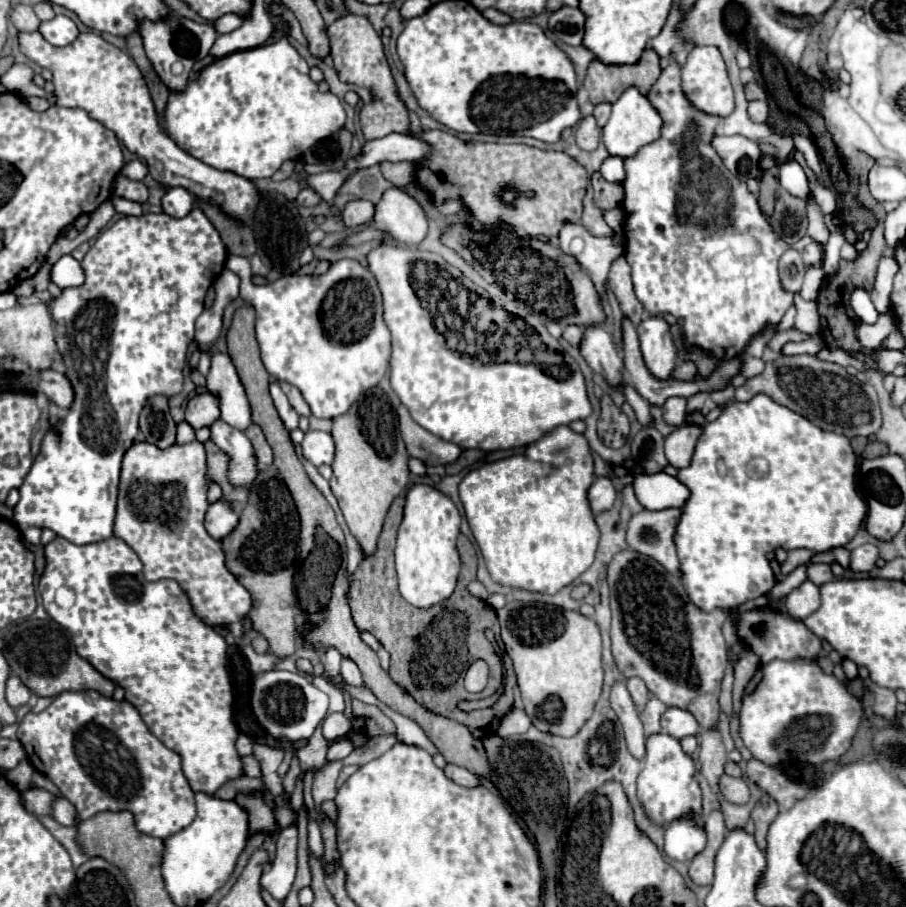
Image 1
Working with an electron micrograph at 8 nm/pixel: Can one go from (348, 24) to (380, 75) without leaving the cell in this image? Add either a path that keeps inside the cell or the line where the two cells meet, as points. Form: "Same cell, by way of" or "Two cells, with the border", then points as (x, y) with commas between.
Same cell, by way of (362, 75)

